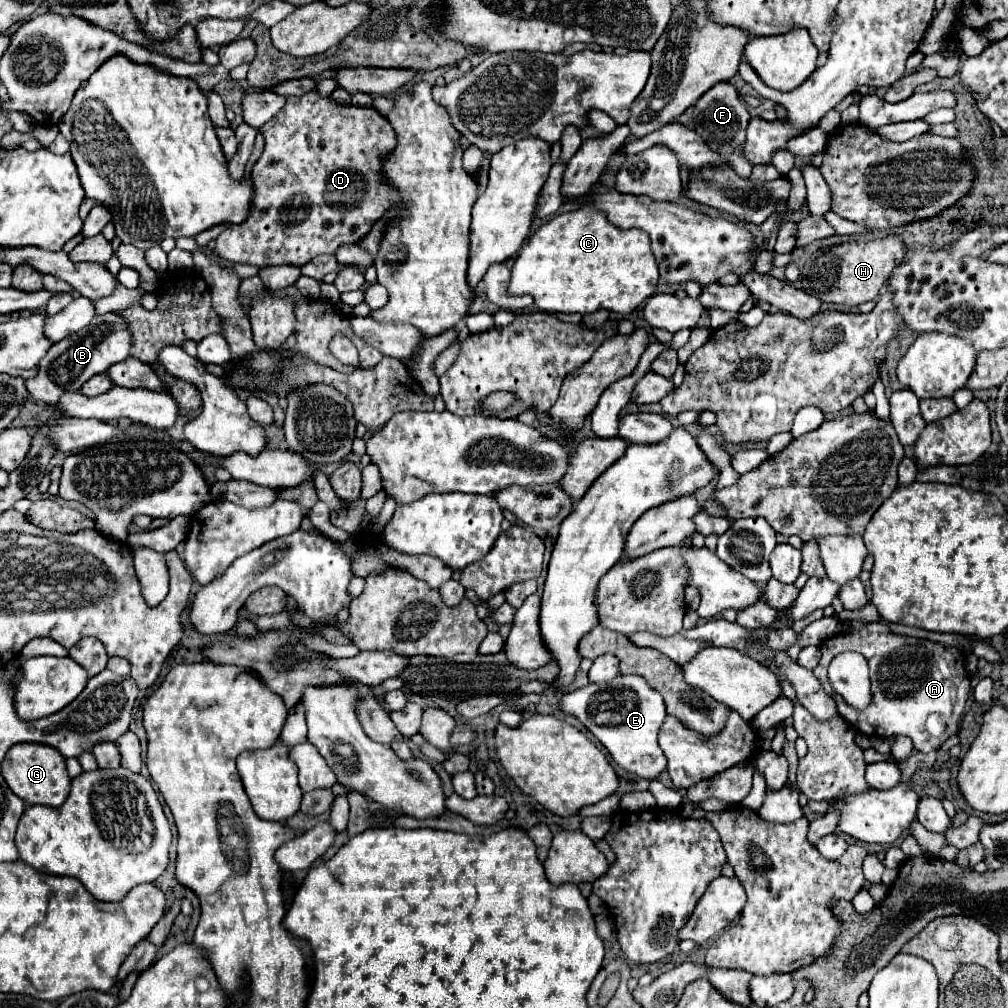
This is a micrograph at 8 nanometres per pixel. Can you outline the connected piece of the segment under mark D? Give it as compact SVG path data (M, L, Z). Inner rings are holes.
M308 93L308 95L302 95L300 99L296 97L288 97L286 99L286 105L270 119L266 121L262 127L260 127L260 133L264 135L264 141L266 141L266 147L262 151L262 157L256 161L254 169L252 169L252 183L254 183L254 209L248 217L248 221L240 223L240 225L232 225L232 227L226 227L218 239L216 239L216 255L226 259L226 261L232 261L232 263L250 263L250 265L256 265L256 267L270 267L270 265L296 265L296 267L302 267L306 265L308 261L312 261L316 255L334 255L334 251L340 247L340 245L346 245L350 243L350 237L364 237L368 231L370 231L370 225L374 225L380 217L382 217L382 211L388 207L384 205L384 201L392 201L396 197L396 189L390 189L386 187L382 181L380 181L380 165L378 165L378 159L390 151L390 147L396 145L394 141L394 129L392 125L388 123L388 119L384 115L380 115L376 109L372 107L356 107L356 105L344 105L344 107L338 107L330 101L330 97L320 97L316 93Z

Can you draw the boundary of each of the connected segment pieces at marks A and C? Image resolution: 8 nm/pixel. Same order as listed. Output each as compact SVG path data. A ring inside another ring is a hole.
M870 623L864 625L862 629L856 631L848 631L848 633L838 633L830 639L824 639L824 643L820 645L822 649L822 657L818 667L814 669L814 675L818 679L822 679L822 685L830 683L828 681L828 665L832 661L832 657L836 657L842 651L856 651L860 655L866 657L868 665L870 665L870 679L872 679L872 701L866 707L866 711L856 711L854 707L850 707L840 695L834 693L834 701L838 705L838 713L852 723L852 727L858 733L864 733L868 737L896 737L896 735L904 735L910 737L914 743L914 749L920 753L930 753L940 749L940 745L952 737L958 735L958 725L960 725L960 715L964 711L964 705L968 701L970 695L970 677L968 671L964 667L964 653L956 647L944 647L940 643L928 641L928 639L916 639L916 637L904 637L904 635L896 635L888 629L888 625L884 623ZM928 717L942 717L944 725L942 729L928 729Z
M580 207L556 215L544 223L530 241L520 249L514 267L510 293L532 295L534 305L546 313L594 313L598 309L628 315L638 309L648 297L656 293L658 285L658 263L650 249L650 237L642 229L618 229L614 227L604 211L594 207Z

